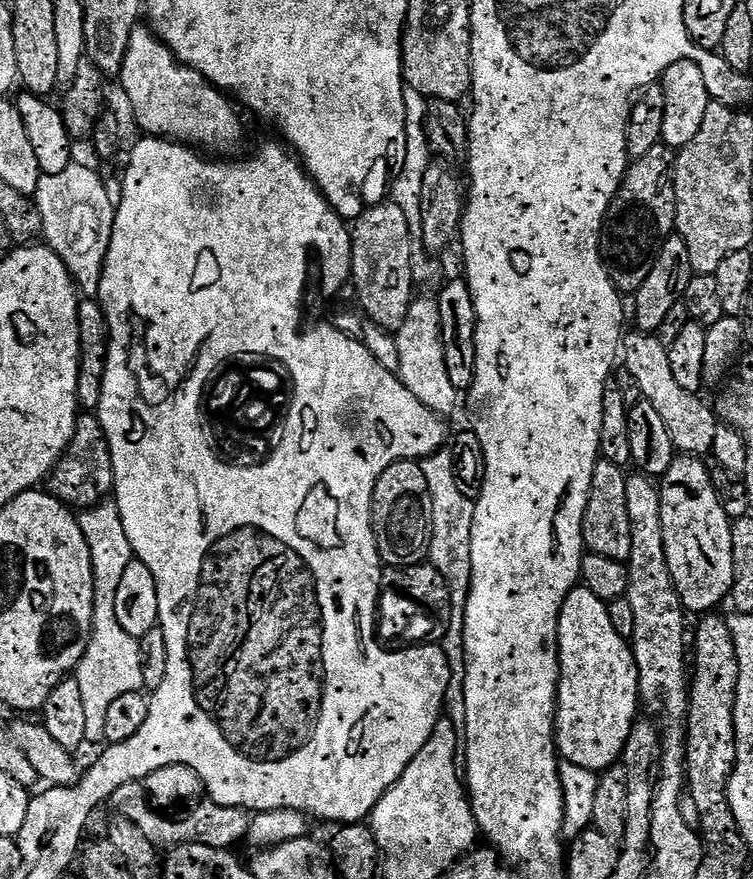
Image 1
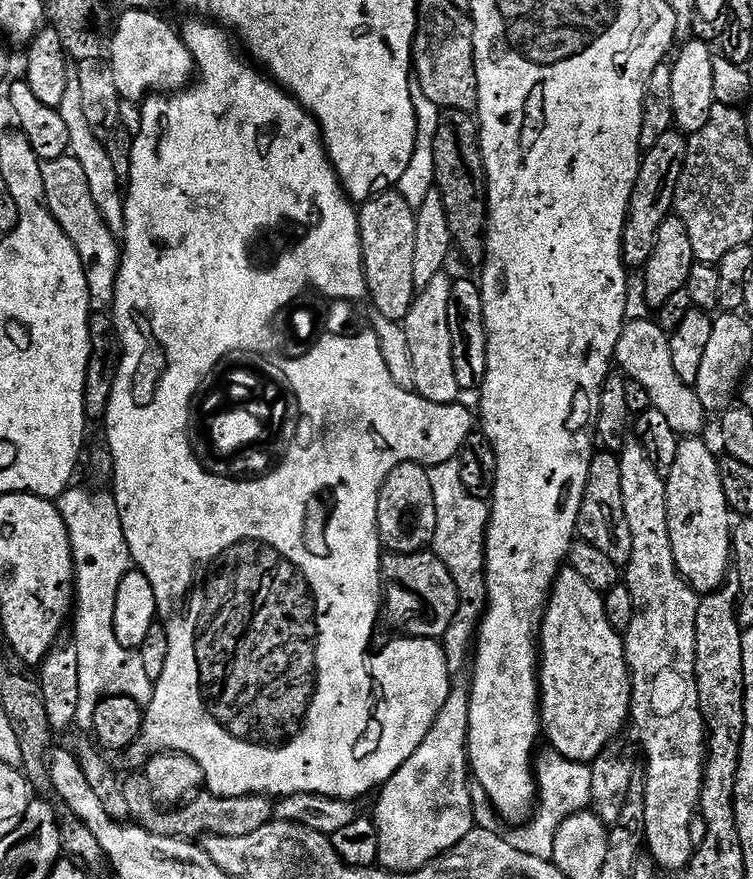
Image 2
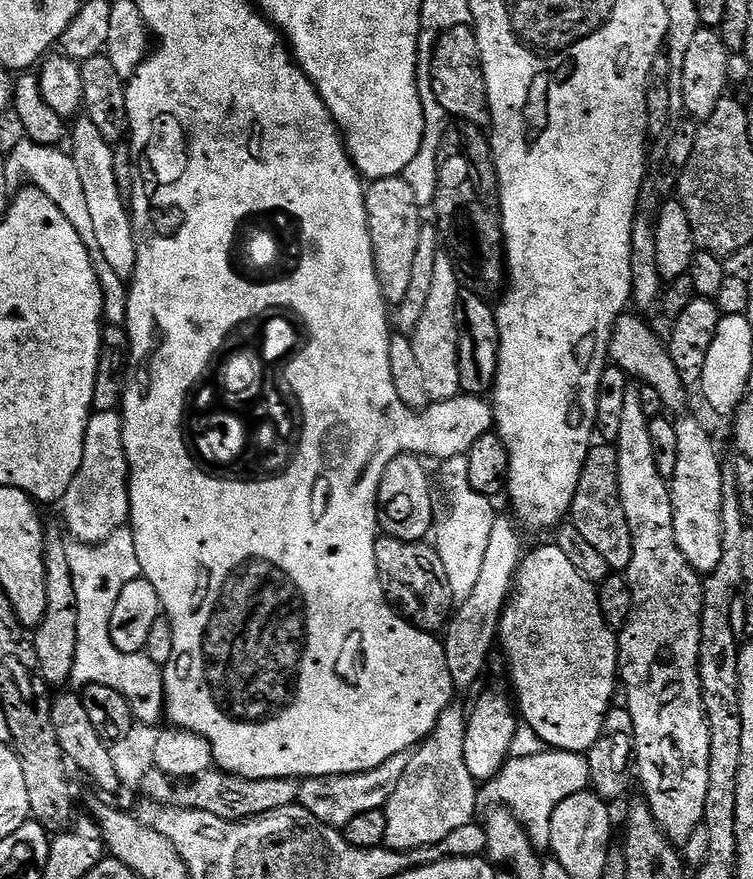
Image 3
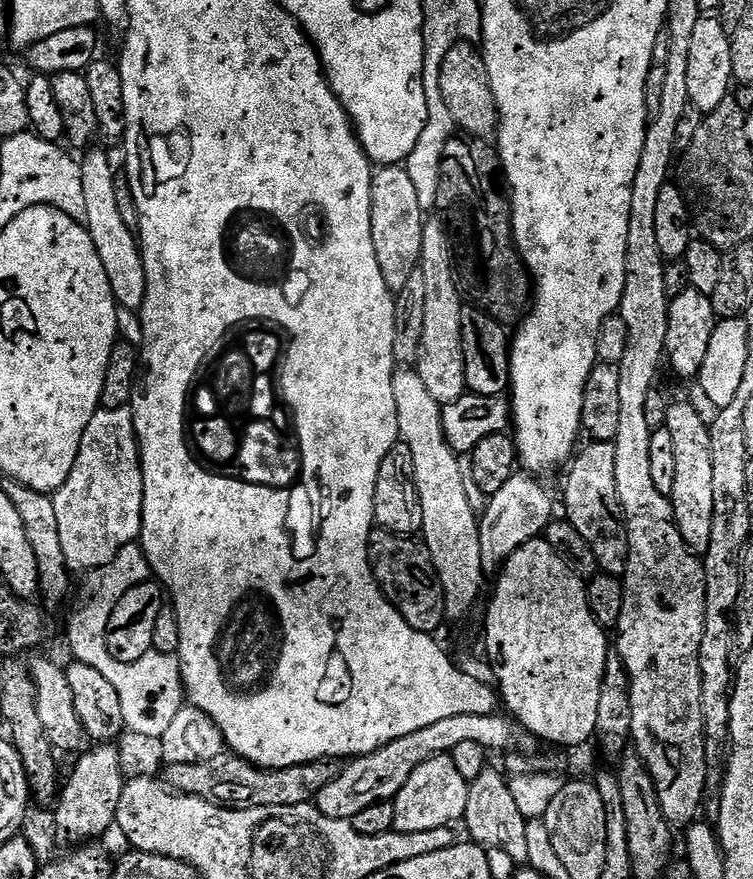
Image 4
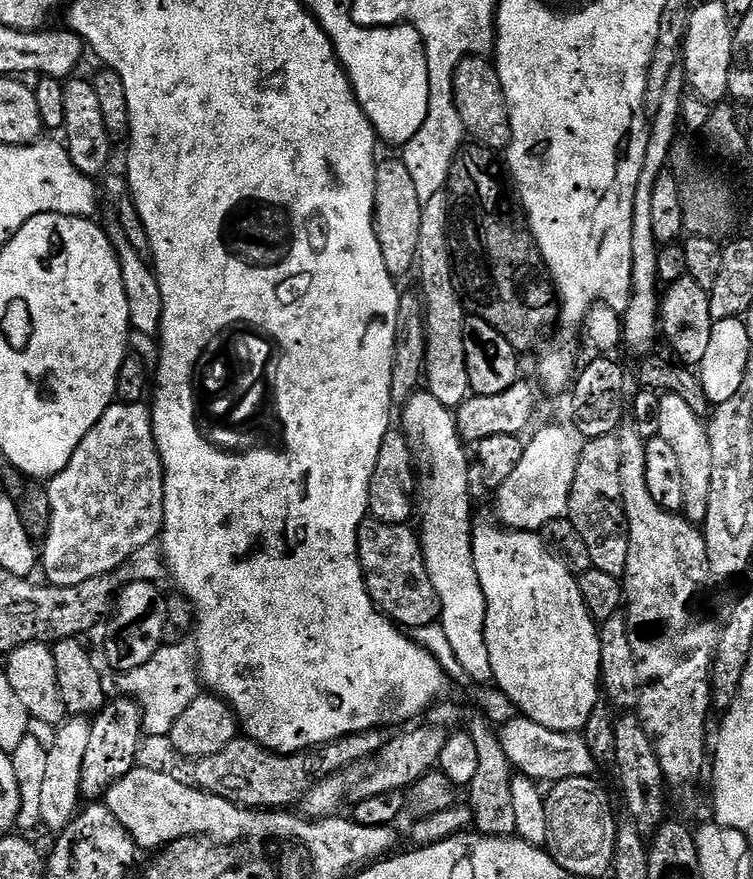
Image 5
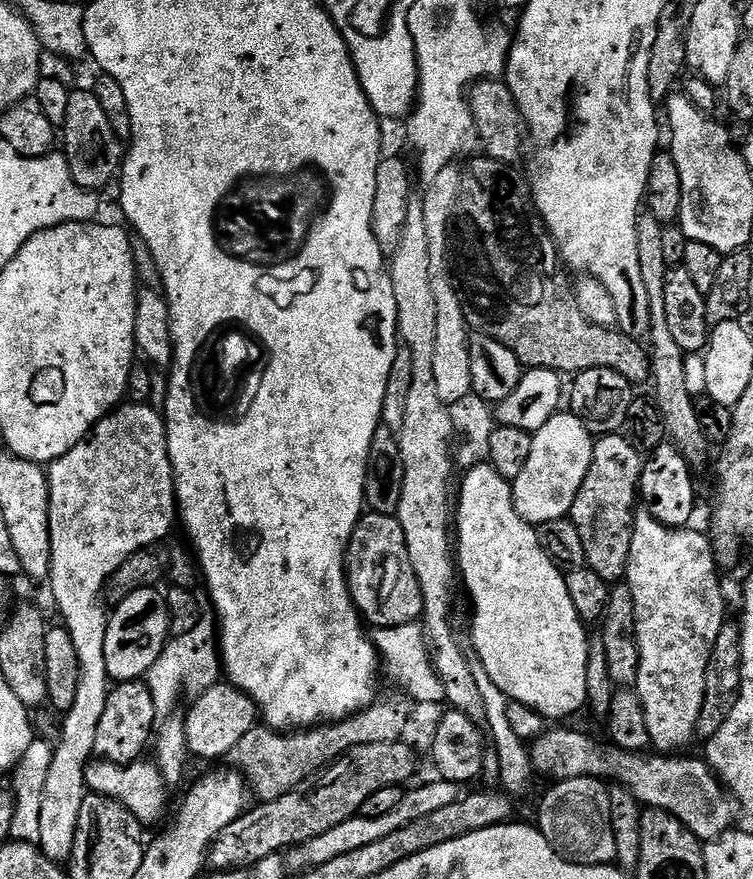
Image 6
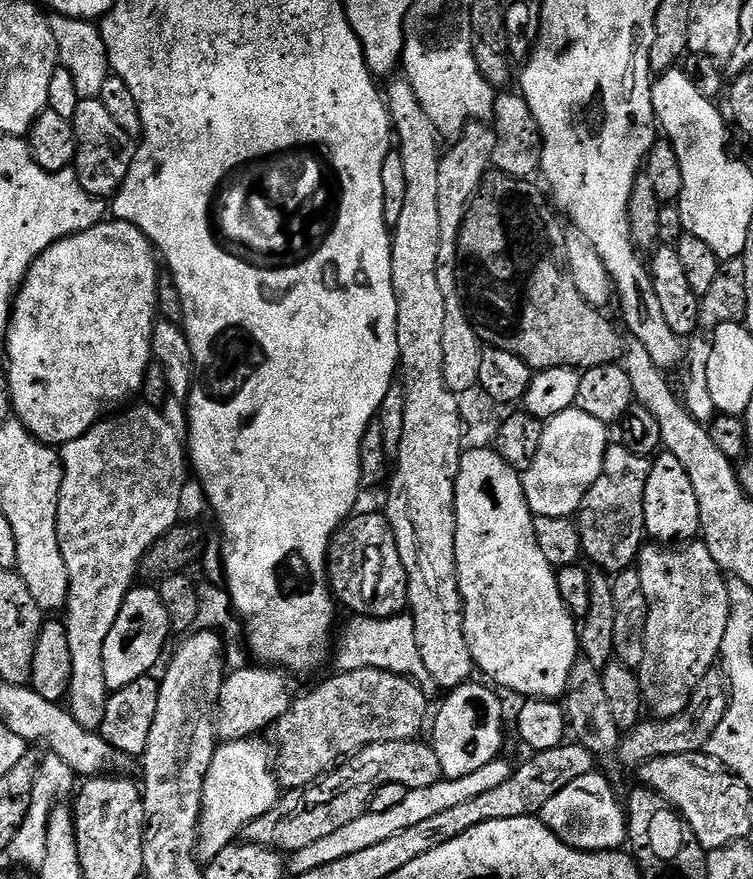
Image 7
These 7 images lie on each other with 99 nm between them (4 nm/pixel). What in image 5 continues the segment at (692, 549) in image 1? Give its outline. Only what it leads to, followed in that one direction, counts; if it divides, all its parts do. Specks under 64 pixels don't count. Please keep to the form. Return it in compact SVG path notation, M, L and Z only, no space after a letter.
M671 394L660 396L658 406L660 437L673 448L675 456L678 457L678 467L682 474L682 502L684 507L682 515L689 524L693 526L703 525L708 509L710 498L710 474L712 463L710 462L710 438L705 421L682 398Z

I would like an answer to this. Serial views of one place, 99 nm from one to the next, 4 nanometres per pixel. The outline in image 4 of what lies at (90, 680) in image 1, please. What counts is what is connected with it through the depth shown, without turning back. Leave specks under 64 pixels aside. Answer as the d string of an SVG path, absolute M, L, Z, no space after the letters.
M139 543L127 544L110 563L83 577L84 585L80 588L80 605L68 624L68 648L72 651L71 659L77 664L92 666L118 690L118 699L122 701L122 718L124 727L134 735L145 735L146 738L160 739L162 734L174 723L181 705L151 704L148 700L180 700L185 699L184 679L180 674L180 662L176 658L145 658L138 662L118 662L110 658L110 650L106 646L106 634L110 614L114 614L114 606L122 598L126 590L139 584L149 583L152 568L148 565L144 551Z

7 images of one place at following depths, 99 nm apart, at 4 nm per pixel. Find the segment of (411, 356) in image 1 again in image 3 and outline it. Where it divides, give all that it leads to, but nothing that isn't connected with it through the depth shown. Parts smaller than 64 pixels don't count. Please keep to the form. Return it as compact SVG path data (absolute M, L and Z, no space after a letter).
M441 254L434 258L434 279L422 319L410 337L414 355L418 361L422 383L426 386L429 401L445 404L448 400L461 395L460 371L458 370L458 330L456 329L456 304L462 295L462 280L453 257Z

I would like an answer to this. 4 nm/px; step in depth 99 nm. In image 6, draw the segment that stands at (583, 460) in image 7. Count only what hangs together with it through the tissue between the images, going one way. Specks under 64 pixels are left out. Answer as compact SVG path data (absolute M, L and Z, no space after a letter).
M561 410L538 429L532 437L529 461L522 474L511 481L514 506L526 523L539 526L546 522L563 520L574 506L578 490L592 465L594 437L571 410Z

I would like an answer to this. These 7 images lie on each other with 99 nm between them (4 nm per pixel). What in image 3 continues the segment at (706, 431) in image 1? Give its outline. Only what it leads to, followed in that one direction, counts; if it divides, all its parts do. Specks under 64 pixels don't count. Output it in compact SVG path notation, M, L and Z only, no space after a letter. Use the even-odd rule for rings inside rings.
M631 314L616 317L616 325L610 329L608 338L608 354L611 363L628 373L629 377L641 380L653 388L652 392L665 409L668 408L675 414L685 411L688 404L689 389L678 378L678 370L674 370L674 362L670 358L665 341L660 340L648 328L640 325L640 320ZM684 408L684 409L683 409Z

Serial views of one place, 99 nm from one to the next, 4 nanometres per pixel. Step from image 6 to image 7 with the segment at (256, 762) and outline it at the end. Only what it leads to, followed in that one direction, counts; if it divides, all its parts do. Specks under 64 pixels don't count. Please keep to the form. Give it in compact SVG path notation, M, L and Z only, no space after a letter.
M360 669L353 672L341 672L339 674L333 674L329 680L324 680L320 684L320 688L313 690L309 696L293 699L291 709L283 716L278 718L274 727L271 729L270 734L276 739L276 744L280 747L280 768L278 764L278 780L285 789L299 790L301 788L307 788L310 784L315 784L318 776L317 773L308 772L308 760L312 760L317 756L320 761L317 762L316 768L320 771L320 774L327 774L337 767L345 758L351 757L353 754L360 751L360 749L370 746L371 744L377 744L378 742L402 742L403 740L415 740L421 735L420 731L425 731L426 720L424 724L424 715L428 712L428 700L424 697L424 692L419 683L413 679L409 679L407 675L400 675L398 673L388 673L386 670L380 669Z

